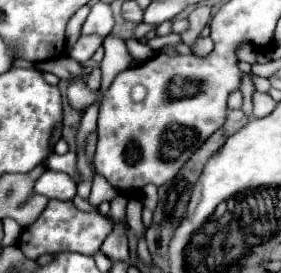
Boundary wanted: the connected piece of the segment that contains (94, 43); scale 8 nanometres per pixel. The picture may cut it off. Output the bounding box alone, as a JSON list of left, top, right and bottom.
[68,36,102,62]

